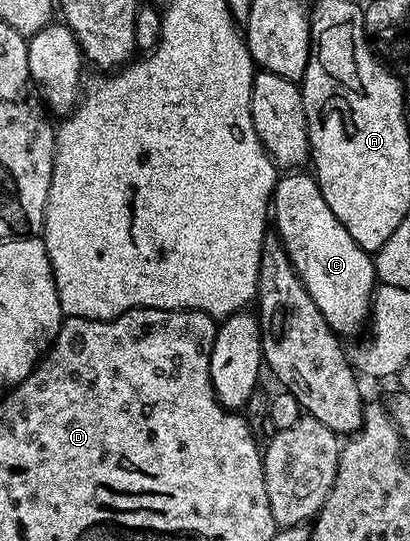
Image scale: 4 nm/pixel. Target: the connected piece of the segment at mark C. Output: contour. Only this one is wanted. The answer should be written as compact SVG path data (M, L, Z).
M308 171L285 172L277 180L276 190L272 192L270 213L274 218L276 236L286 247L286 255L290 255L294 263L294 271L298 271L306 291L310 291L310 299L318 303L318 311L322 311L326 323L344 339L362 332L363 329L365 332L372 311L372 295L378 288L376 262L373 254L358 247L358 243L350 239L350 231L346 231L346 227L338 223L338 215L334 215L334 211L330 211L330 206L326 204L326 199L322 199L322 191L315 176Z

